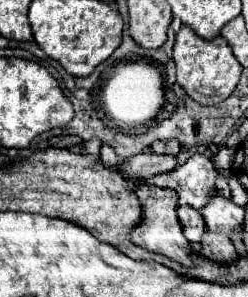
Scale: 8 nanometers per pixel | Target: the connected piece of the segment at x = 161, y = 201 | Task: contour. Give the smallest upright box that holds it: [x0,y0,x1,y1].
[131,187,193,267]

